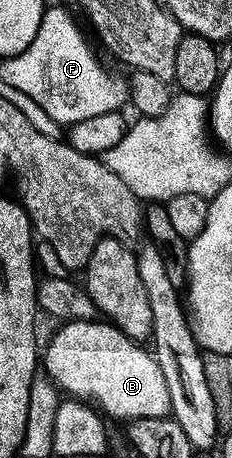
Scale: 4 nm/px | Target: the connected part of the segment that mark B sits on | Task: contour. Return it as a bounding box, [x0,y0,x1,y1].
[43,320,171,418]

